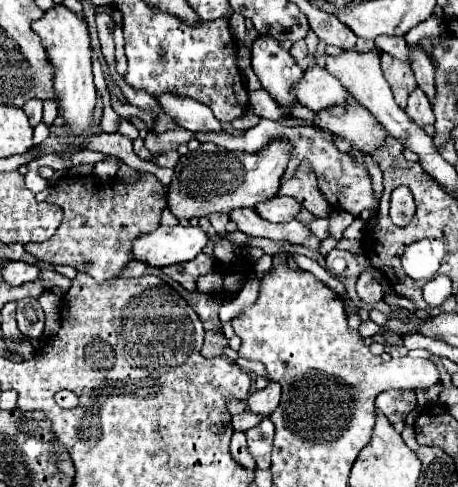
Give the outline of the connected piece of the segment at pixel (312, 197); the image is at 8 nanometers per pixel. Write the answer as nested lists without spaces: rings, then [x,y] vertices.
[[[300,162],[296,174],[280,188],[278,194],[296,198],[316,218],[328,218],[330,216],[330,206],[318,192],[316,176],[310,168],[310,162]]]

